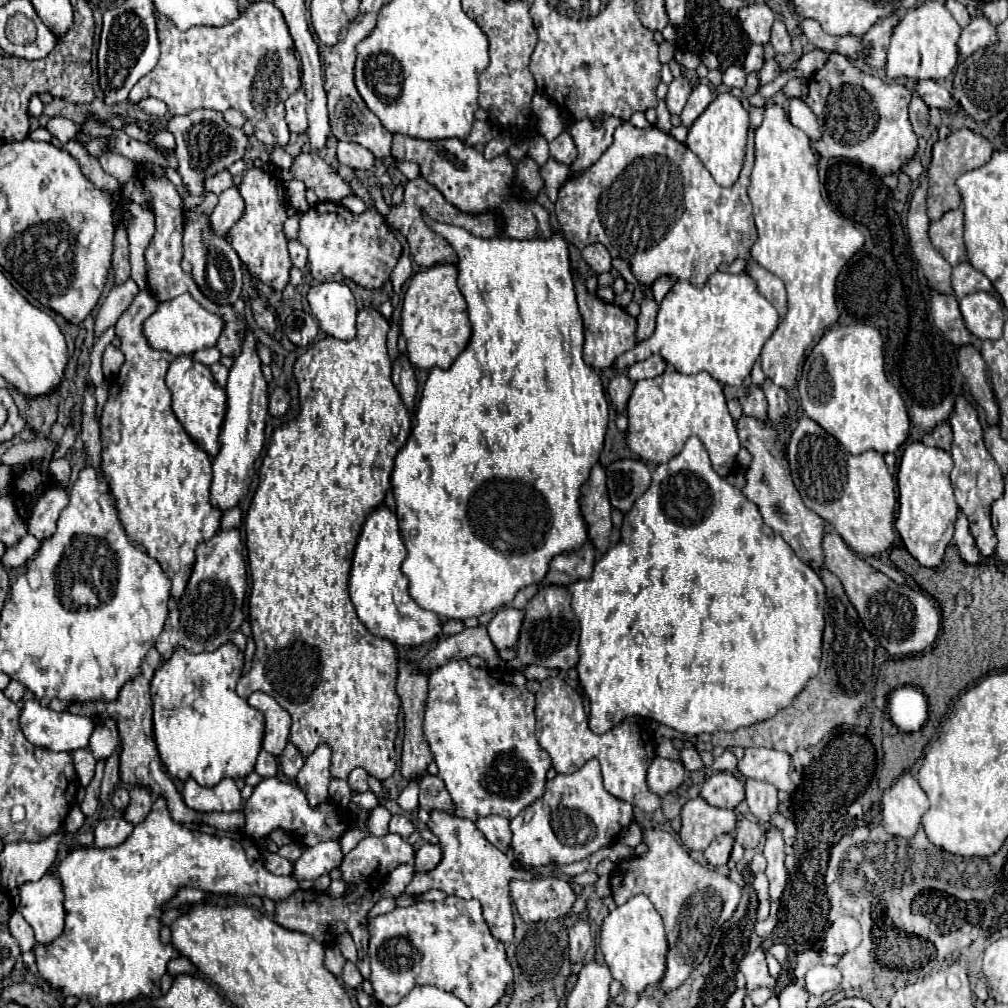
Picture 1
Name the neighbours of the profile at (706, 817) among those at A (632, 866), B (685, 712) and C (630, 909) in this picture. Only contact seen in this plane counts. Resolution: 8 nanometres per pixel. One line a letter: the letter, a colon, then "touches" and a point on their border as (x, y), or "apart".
A: touches (681, 841)
B: apart
C: apart

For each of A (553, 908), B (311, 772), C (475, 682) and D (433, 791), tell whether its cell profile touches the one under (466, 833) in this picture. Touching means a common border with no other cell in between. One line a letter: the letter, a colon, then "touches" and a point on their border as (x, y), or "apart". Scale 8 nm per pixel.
A: touches (509, 890)
B: apart
C: touches (463, 817)
D: touches (441, 810)

